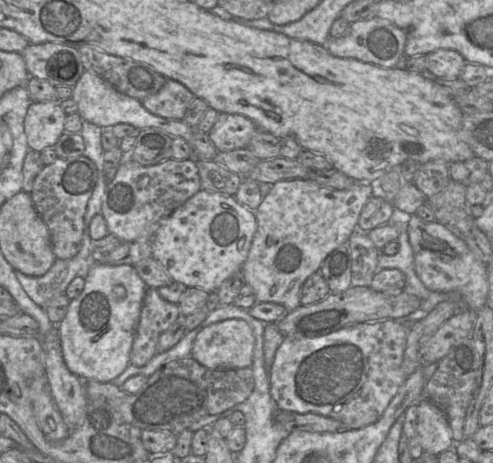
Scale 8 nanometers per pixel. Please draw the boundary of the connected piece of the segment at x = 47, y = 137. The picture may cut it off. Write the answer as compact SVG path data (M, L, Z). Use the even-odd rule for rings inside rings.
M32 102L24 120L29 148L40 152L53 147L65 132L66 116L60 102Z

